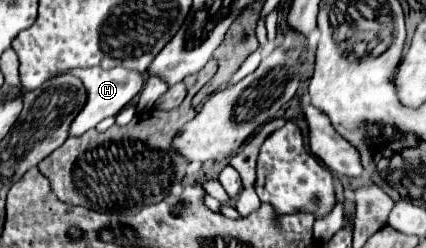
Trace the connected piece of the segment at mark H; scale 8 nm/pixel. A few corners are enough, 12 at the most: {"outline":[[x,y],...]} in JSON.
{"outline":[[100,66],[62,74],[81,78],[87,102],[71,138],[115,116],[143,88],[139,72]]}

